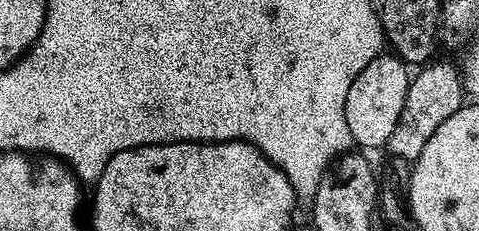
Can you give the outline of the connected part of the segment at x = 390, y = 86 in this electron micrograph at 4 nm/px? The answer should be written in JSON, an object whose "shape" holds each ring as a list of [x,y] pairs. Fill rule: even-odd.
{"shape":[[[382,52],[363,68],[351,84],[351,89],[347,92],[347,102],[344,104],[347,128],[351,131],[354,145],[363,150],[379,147],[382,149],[388,145],[401,116],[410,81],[408,65],[391,52]]]}

